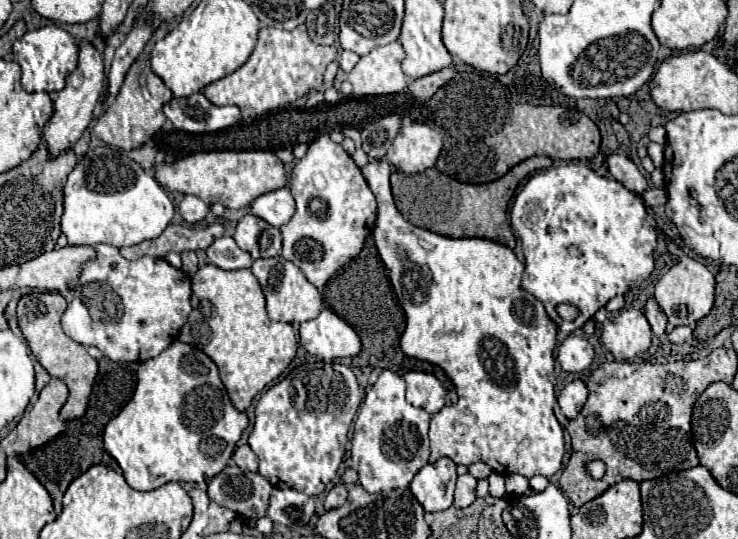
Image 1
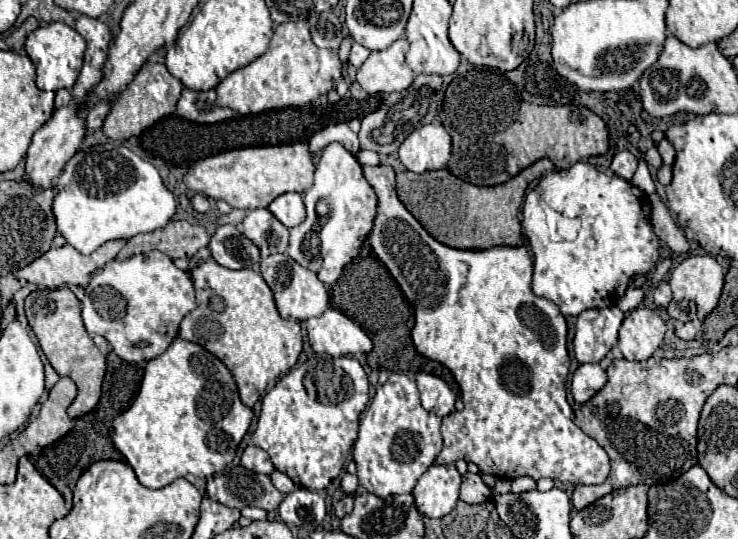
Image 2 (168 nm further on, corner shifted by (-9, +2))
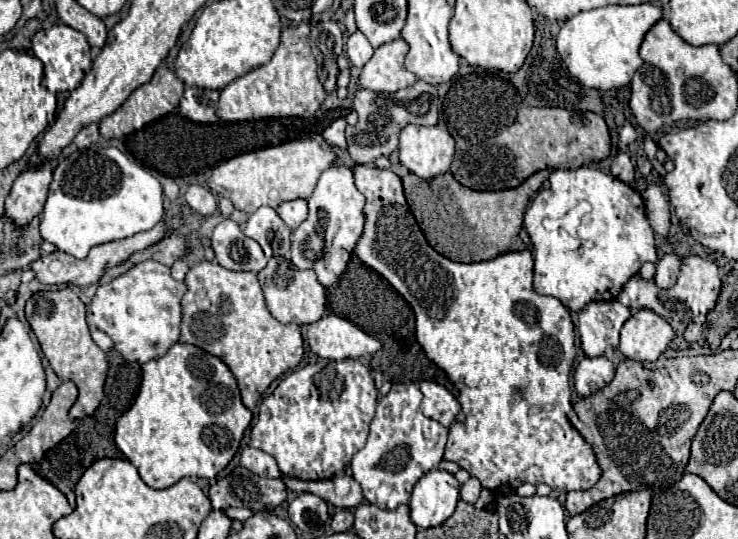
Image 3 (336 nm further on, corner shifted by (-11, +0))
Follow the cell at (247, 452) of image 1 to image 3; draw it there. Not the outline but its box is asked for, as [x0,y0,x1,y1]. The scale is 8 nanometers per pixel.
[241,446,281,478]

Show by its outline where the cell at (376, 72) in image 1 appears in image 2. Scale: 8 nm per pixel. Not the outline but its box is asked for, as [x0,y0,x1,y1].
[357,38,415,94]

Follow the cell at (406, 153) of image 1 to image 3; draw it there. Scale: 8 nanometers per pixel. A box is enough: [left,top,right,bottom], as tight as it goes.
[401,126,455,178]

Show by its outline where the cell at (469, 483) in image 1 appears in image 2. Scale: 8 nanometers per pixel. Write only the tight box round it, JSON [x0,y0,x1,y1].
[459,472,491,504]

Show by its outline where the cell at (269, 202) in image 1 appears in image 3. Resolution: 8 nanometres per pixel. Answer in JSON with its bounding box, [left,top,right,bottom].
[277,200,307,230]

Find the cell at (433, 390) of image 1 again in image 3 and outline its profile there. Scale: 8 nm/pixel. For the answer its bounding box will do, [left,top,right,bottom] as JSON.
[421,380,461,428]

